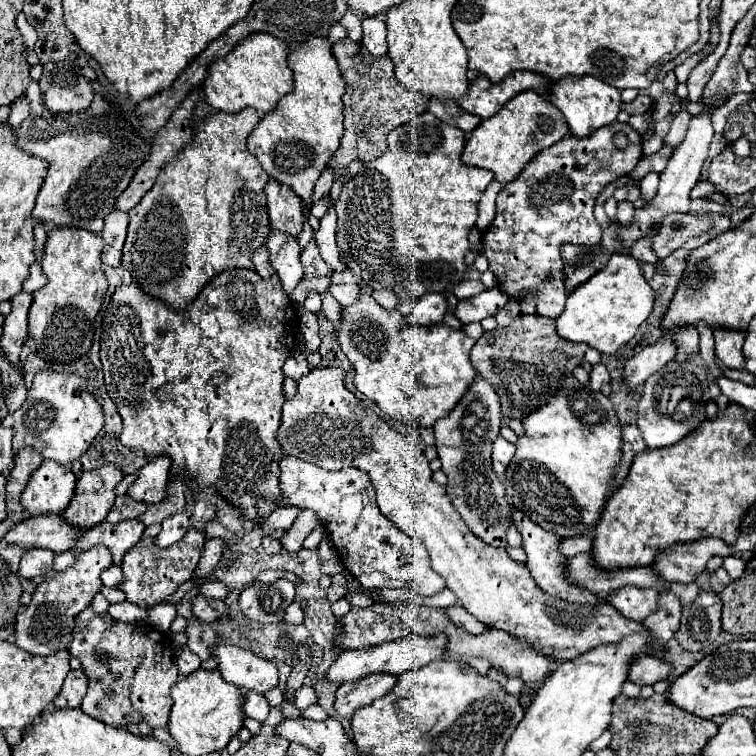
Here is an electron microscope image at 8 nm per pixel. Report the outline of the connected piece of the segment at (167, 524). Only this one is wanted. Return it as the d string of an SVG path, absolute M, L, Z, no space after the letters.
M187 512L173 514L173 516L165 518L161 526L163 528L161 528L159 536L157 536L157 546L167 548L167 546L175 544L177 540L181 540L185 536L185 532L189 530L189 516L187 516Z

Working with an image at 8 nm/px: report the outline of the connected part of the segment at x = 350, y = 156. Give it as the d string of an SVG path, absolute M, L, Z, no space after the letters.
M347 36L333 44L333 54L339 62L339 70L347 82L345 102L345 136L337 156L329 160L327 168L333 170L335 180L349 176L351 162L369 162L387 152L387 134L403 122L409 122L417 114L429 108L429 96L423 92L407 90L393 74L393 62L387 56L369 56L369 50L361 42L353 42Z

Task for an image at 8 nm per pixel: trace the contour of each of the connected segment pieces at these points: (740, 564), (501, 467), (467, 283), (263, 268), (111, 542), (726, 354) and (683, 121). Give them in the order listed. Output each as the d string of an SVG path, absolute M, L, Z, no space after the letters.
M728 556L723 559L723 567L728 572L731 581L741 577L746 568L746 562L741 558Z
M497 436L495 442L493 442L493 456L491 456L491 462L493 462L493 470L499 478L503 478L505 474L505 468L509 464L509 460L513 458L515 454L515 444L507 442L503 436Z
M463 280L455 284L453 293L457 298L470 298L483 290L485 286L481 280Z
M265 244L253 252L251 262L253 262L253 266L255 266L255 272L261 274L261 276L271 276L271 274L275 272L273 266L269 264L269 250L265 248Z
M123 520L119 524L109 524L109 522L101 522L99 526L99 540L105 548L109 548L109 552L113 554L113 564L121 564L123 554L133 548L143 532L145 532L145 524L139 520Z
M717 328L713 332L715 336L715 354L717 358L727 364L729 368L743 368L743 356L741 356L741 344L745 340L745 332L729 332L727 328Z
M681 110L675 118L673 118L673 122L671 122L671 128L669 128L669 134L665 136L665 146L669 146L669 148L677 148L677 144L681 144L681 140L685 138L685 132L687 132L687 124L689 124L689 120L691 120L691 116L685 112L685 110Z

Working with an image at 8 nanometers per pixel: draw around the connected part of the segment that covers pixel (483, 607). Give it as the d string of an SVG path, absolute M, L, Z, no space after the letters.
M313 368L309 370L309 374L301 376L301 380L297 380L297 394L293 398L287 398L283 404L283 418L277 430L277 442L281 444L285 454L307 460L325 470L359 468L367 472L377 492L377 504L381 512L391 522L395 522L401 530L423 540L431 558L431 568L441 578L445 578L447 588L457 596L459 604L469 614L473 614L479 622L483 622L489 628L503 630L515 638L521 638L525 644L529 644L537 652L557 662L573 660L579 654L601 644L617 644L623 636L643 630L641 624L613 610L609 602L599 602L595 606L591 604L581 606L549 596L547 592L537 588L527 566L513 562L503 548L493 548L481 542L461 520L459 512L453 508L453 502L447 496L447 488L431 480L433 472L429 468L429 460L423 454L423 448L411 436L393 430L373 410L365 408L363 402L345 388L343 380L345 380L343 368Z

